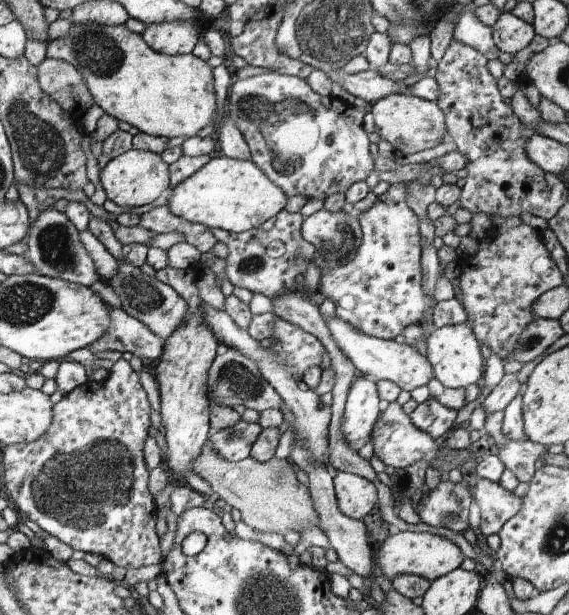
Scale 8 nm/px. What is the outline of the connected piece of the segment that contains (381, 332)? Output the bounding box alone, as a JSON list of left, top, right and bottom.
[317,182,433,340]

